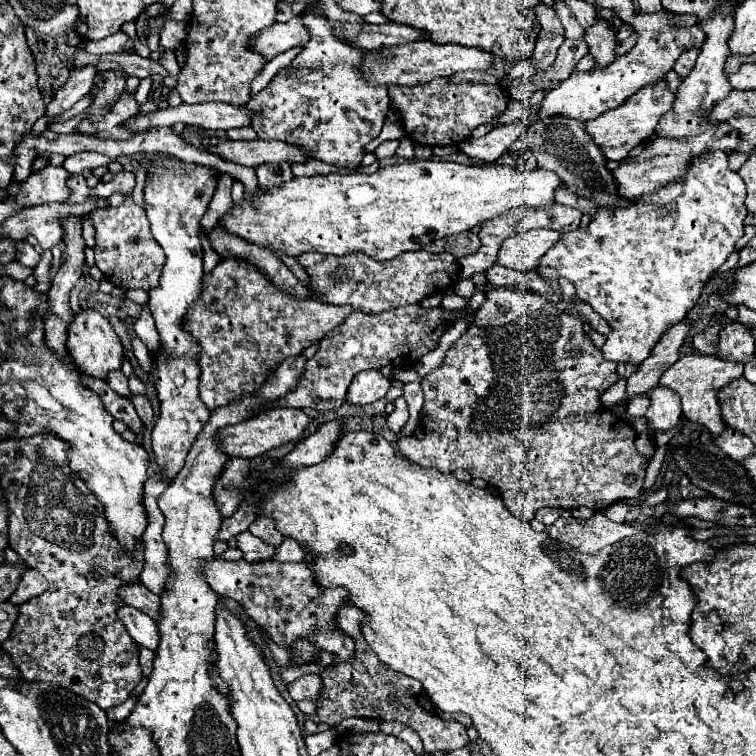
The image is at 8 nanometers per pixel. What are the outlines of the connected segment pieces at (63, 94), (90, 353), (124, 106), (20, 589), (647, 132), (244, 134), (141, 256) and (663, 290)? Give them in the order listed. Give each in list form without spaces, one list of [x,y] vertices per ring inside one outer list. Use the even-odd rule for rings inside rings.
[[[75,68],[69,72],[67,82],[53,94],[51,104],[47,106],[47,116],[55,116],[63,110],[69,110],[77,100],[81,100],[93,86],[95,68]]]
[[[81,310],[79,314],[75,314],[75,320],[67,326],[67,350],[73,358],[73,362],[77,364],[77,368],[93,378],[101,378],[107,380],[107,374],[113,370],[119,370],[123,364],[123,346],[117,338],[117,334],[113,332],[111,324],[107,318],[103,318],[99,312],[95,310]]]
[[[129,76],[129,78],[127,78],[127,84],[125,84],[125,90],[123,90],[123,94],[121,94],[121,98],[119,98],[119,104],[115,104],[113,110],[103,118],[103,122],[97,124],[99,130],[113,128],[113,126],[121,124],[123,120],[127,120],[127,118],[131,118],[131,116],[135,116],[135,114],[139,112],[139,104],[137,104],[135,96],[131,94],[133,90],[137,90],[137,80]]]
[[[27,570],[23,576],[21,576],[21,582],[17,586],[17,590],[9,596],[9,602],[11,604],[23,604],[27,600],[31,600],[33,596],[39,596],[41,592],[45,592],[49,586],[49,582],[45,580],[45,576],[41,576],[37,570]]]
[[[661,80],[653,86],[641,88],[639,92],[635,92],[635,96],[631,96],[623,106],[611,110],[611,112],[605,112],[603,116],[597,116],[595,120],[585,122],[585,132],[601,148],[601,152],[603,152],[603,156],[607,156],[607,160],[619,162],[619,160],[627,158],[635,146],[639,146],[643,140],[647,140],[653,134],[659,118],[671,110],[673,100],[675,100],[675,96],[665,88],[665,80]]]
[[[245,126],[245,128],[233,128],[233,130],[227,130],[227,136],[231,140],[255,140],[257,134],[251,126]]]
[[[121,170],[111,180],[103,180],[97,184],[95,194],[111,196],[113,192],[127,192],[127,200],[119,204],[119,208],[109,210],[97,210],[91,214],[91,220],[95,224],[95,262],[97,268],[105,274],[105,278],[121,288],[143,288],[151,290],[151,285],[158,285],[162,268],[166,261],[163,249],[149,232],[147,216],[141,206],[133,202],[133,186],[135,186],[135,174],[131,170]]]
[[[709,150],[699,158],[691,158],[687,174],[649,196],[635,198],[629,206],[597,208],[591,224],[581,232],[565,232],[541,258],[539,274],[545,280],[567,278],[575,284],[577,296],[591,304],[591,308],[613,328],[601,352],[611,362],[641,364],[651,348],[659,342],[663,332],[679,324],[699,300],[707,278],[727,260],[735,250],[735,242],[743,236],[745,184],[737,172],[727,166],[727,154]]]

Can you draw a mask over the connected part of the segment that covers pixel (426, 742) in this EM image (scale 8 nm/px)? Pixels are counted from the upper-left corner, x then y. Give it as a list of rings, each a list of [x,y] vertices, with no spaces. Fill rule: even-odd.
[[[355,606],[339,608],[339,612],[335,614],[337,626],[343,632],[347,632],[347,636],[351,636],[355,642],[355,656],[351,656],[351,660],[347,660],[347,662],[333,664],[331,672],[329,670],[319,672],[319,676],[323,680],[323,692],[315,700],[319,720],[325,722],[327,726],[337,726],[345,718],[371,718],[371,720],[379,720],[379,722],[397,720],[397,722],[403,722],[405,726],[413,728],[421,736],[425,752],[429,752],[429,754],[435,750],[451,752],[451,750],[467,746],[469,738],[467,738],[463,724],[453,722],[453,720],[451,720],[451,724],[447,724],[437,714],[421,708],[417,698],[413,698],[413,696],[421,694],[421,684],[415,678],[407,678],[405,674],[389,670],[375,656],[375,652],[371,652],[371,648],[367,646],[367,642],[363,640],[361,632],[359,632],[361,618],[363,618],[363,612]]]

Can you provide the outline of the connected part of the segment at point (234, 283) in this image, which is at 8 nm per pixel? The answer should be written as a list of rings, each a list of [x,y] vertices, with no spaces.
[[[231,258],[221,260],[205,278],[205,292],[201,292],[197,298],[197,308],[189,308],[183,320],[183,328],[199,342],[199,398],[209,410],[213,410],[223,404],[231,404],[231,400],[239,400],[239,396],[255,392],[255,388],[267,380],[267,372],[271,372],[279,360],[299,356],[305,348],[319,342],[327,332],[341,324],[349,314],[349,306],[329,306],[313,298],[307,302],[295,300],[269,284],[267,278],[251,264]]]

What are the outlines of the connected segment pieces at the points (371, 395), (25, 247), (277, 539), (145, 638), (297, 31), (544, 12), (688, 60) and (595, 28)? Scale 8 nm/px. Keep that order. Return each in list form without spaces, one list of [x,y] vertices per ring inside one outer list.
[[[363,370],[353,378],[347,390],[347,402],[371,404],[375,400],[381,400],[387,394],[389,386],[391,382],[379,370]]]
[[[19,242],[15,260],[21,262],[23,266],[27,266],[27,268],[35,268],[37,262],[39,262],[39,254],[35,252],[35,248],[33,248],[29,242]]]
[[[257,518],[251,526],[249,526],[249,532],[257,538],[261,538],[263,542],[271,544],[273,548],[277,548],[281,542],[283,542],[283,536],[277,532],[275,528],[275,522],[271,522],[271,518]]]
[[[121,606],[119,608],[119,618],[121,622],[127,626],[127,632],[129,636],[143,648],[149,648],[155,652],[155,648],[159,646],[159,632],[155,628],[155,622],[139,612],[137,608],[131,608],[131,606]]]
[[[295,16],[285,24],[273,24],[271,28],[265,28],[263,32],[257,32],[251,38],[251,48],[255,52],[263,52],[263,56],[275,58],[277,54],[297,46],[297,44],[307,44],[309,34],[307,28],[303,26],[303,16]]]
[[[539,2],[539,6],[535,6],[535,14],[541,24],[541,34],[537,38],[535,54],[531,62],[537,66],[537,70],[547,70],[557,58],[557,50],[565,40],[565,32],[563,32],[563,24],[555,16],[555,8]]]
[[[691,48],[691,50],[683,52],[683,56],[679,56],[679,60],[675,62],[675,68],[673,68],[673,70],[679,74],[679,78],[689,76],[689,72],[691,72],[693,66],[695,66],[697,56],[699,56],[699,50],[697,50],[697,48]]]
[[[597,20],[591,28],[587,28],[585,42],[589,46],[589,54],[597,60],[597,68],[605,68],[615,60],[615,32],[607,20]]]

